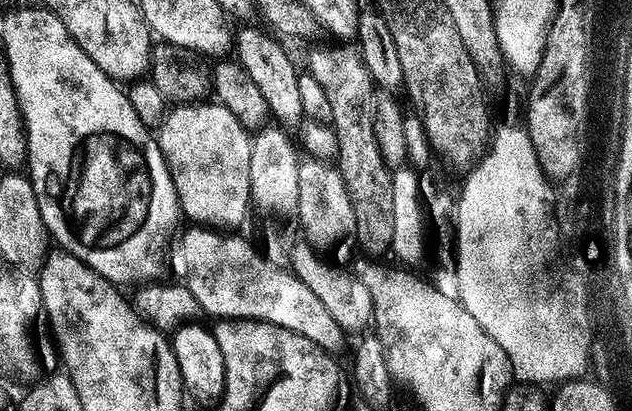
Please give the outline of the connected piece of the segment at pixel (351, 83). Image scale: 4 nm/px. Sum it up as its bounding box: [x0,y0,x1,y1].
[306,47,394,257]

